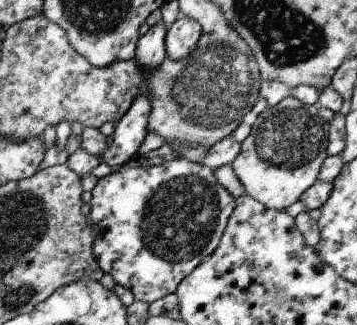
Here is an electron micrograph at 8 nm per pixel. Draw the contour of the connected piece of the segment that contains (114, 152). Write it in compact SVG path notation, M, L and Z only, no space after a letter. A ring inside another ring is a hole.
M139 92L126 111L126 114L114 126L114 139L103 153L101 158L111 168L127 164L138 155L138 149L148 132L148 119L151 111L151 102L148 95Z

